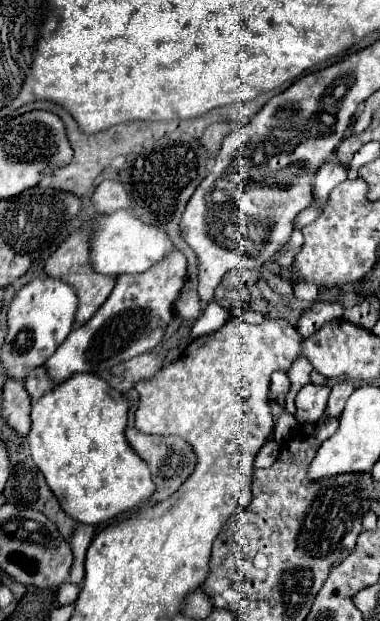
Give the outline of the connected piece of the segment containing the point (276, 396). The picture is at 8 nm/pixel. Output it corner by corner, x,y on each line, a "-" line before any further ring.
273,373
269,383
269,399
279,401
287,395
287,391
289,391
289,377
285,373

